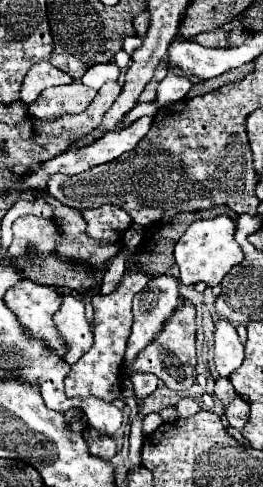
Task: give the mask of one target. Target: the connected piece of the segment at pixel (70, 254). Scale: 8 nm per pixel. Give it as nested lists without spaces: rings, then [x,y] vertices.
[[[38,189],[38,195],[44,197],[54,209],[52,221],[58,223],[58,231],[60,231],[60,243],[56,245],[58,255],[68,257],[68,259],[88,261],[94,265],[94,269],[98,269],[102,273],[106,269],[108,259],[112,259],[118,253],[122,243],[120,241],[116,241],[116,243],[98,241],[98,239],[88,237],[86,221],[80,211],[74,211],[74,209],[62,205],[60,201],[56,201],[52,195],[48,195],[42,189]]]

